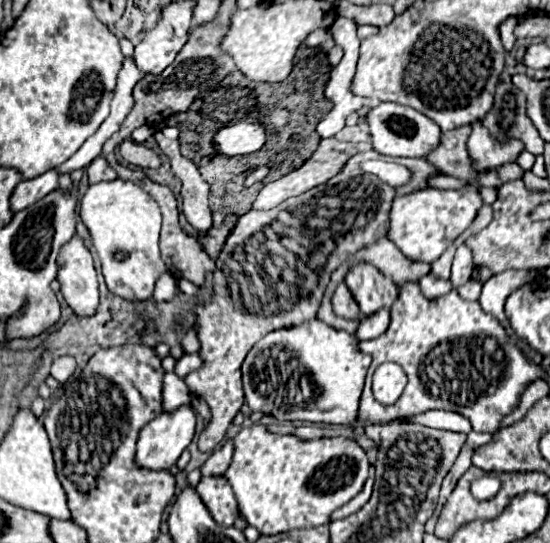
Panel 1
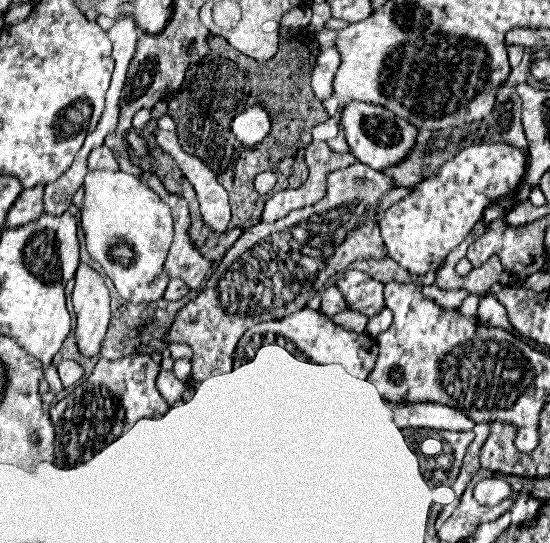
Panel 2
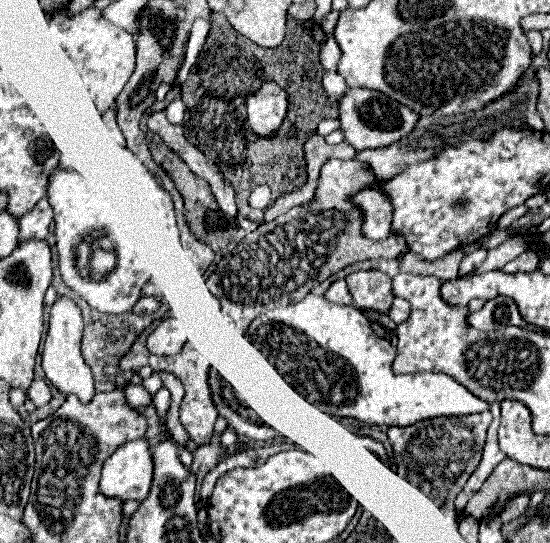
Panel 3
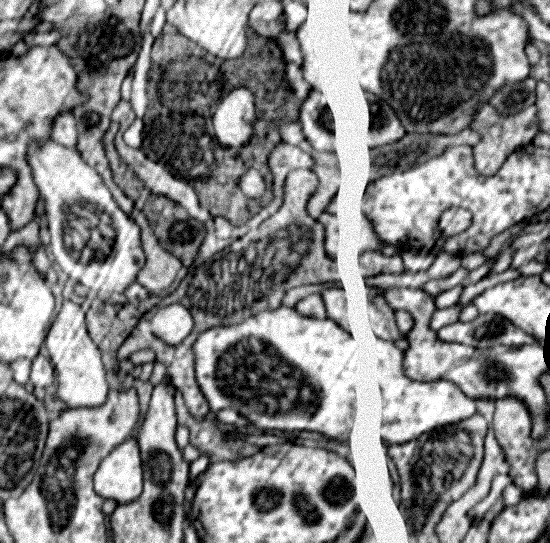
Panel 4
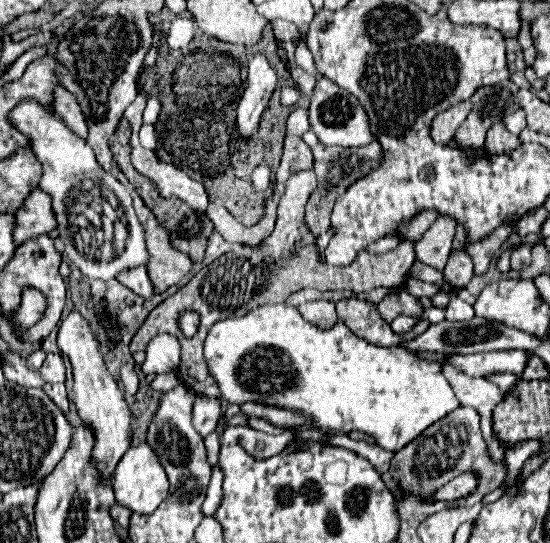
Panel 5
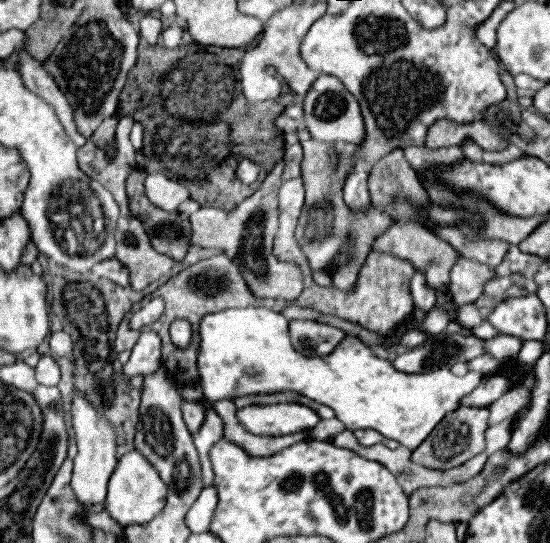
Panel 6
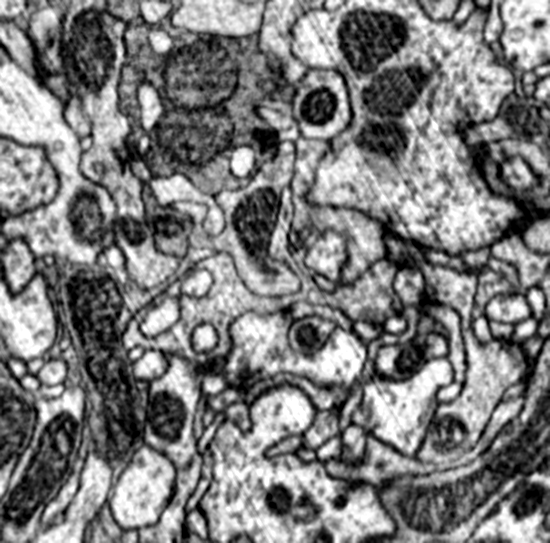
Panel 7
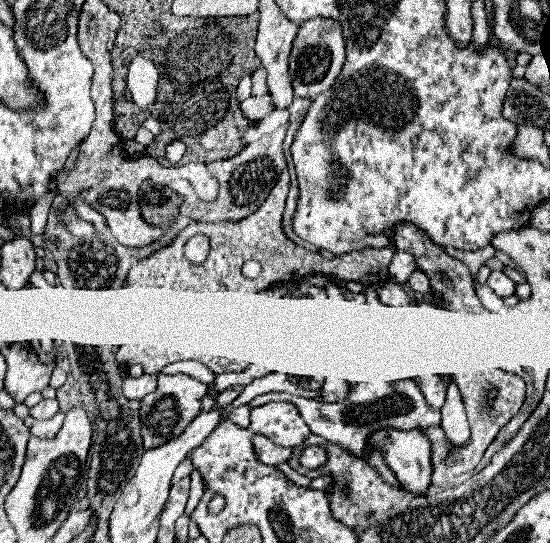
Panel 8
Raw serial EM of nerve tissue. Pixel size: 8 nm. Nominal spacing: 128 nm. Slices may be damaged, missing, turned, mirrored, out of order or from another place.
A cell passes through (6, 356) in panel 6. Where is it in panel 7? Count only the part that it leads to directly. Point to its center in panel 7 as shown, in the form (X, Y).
(18, 369)

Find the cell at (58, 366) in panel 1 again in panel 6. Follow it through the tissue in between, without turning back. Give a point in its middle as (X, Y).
(47, 373)

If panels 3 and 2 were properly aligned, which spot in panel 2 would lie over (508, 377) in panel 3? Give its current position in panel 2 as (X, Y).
(493, 389)

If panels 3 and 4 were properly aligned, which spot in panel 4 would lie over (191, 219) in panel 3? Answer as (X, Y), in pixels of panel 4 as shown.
(162, 231)

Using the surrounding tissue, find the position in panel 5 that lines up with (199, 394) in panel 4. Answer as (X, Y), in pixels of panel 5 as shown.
(217, 391)

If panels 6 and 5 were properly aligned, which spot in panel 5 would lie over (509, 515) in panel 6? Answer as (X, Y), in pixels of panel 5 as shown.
(516, 509)

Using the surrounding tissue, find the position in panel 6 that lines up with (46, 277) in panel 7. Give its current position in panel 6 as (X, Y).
(34, 278)

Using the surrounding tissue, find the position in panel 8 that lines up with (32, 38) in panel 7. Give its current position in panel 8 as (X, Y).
(33, 17)

